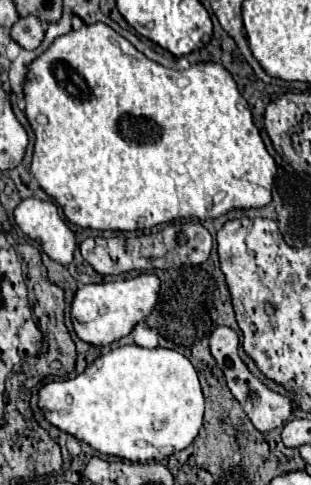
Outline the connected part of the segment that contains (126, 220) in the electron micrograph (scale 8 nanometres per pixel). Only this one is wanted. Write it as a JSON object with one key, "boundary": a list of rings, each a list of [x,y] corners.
{"boundary":[[[96,22],[84,24],[80,30],[70,32],[70,46],[74,46],[74,56],[70,56],[70,82],[68,82],[68,34],[58,36],[30,66],[24,80],[24,112],[34,128],[36,144],[32,158],[32,174],[40,188],[50,194],[64,210],[66,218],[80,228],[96,228],[96,230],[138,230],[152,228],[156,224],[164,224],[170,220],[206,220],[218,218],[234,208],[260,208],[272,200],[272,184],[276,176],[276,162],[268,154],[258,128],[252,122],[252,114],[248,110],[246,100],[236,88],[230,72],[214,62],[200,62],[190,66],[188,70],[170,70],[152,60],[148,60],[142,52],[138,52],[126,38],[114,32],[110,26]]]}

